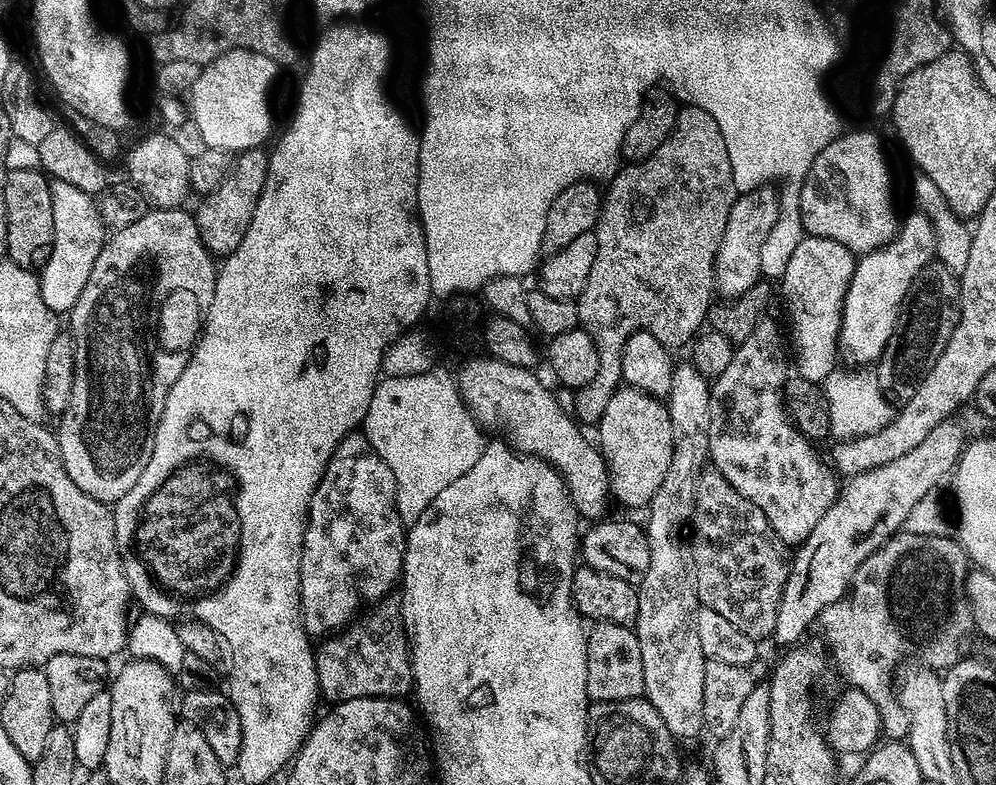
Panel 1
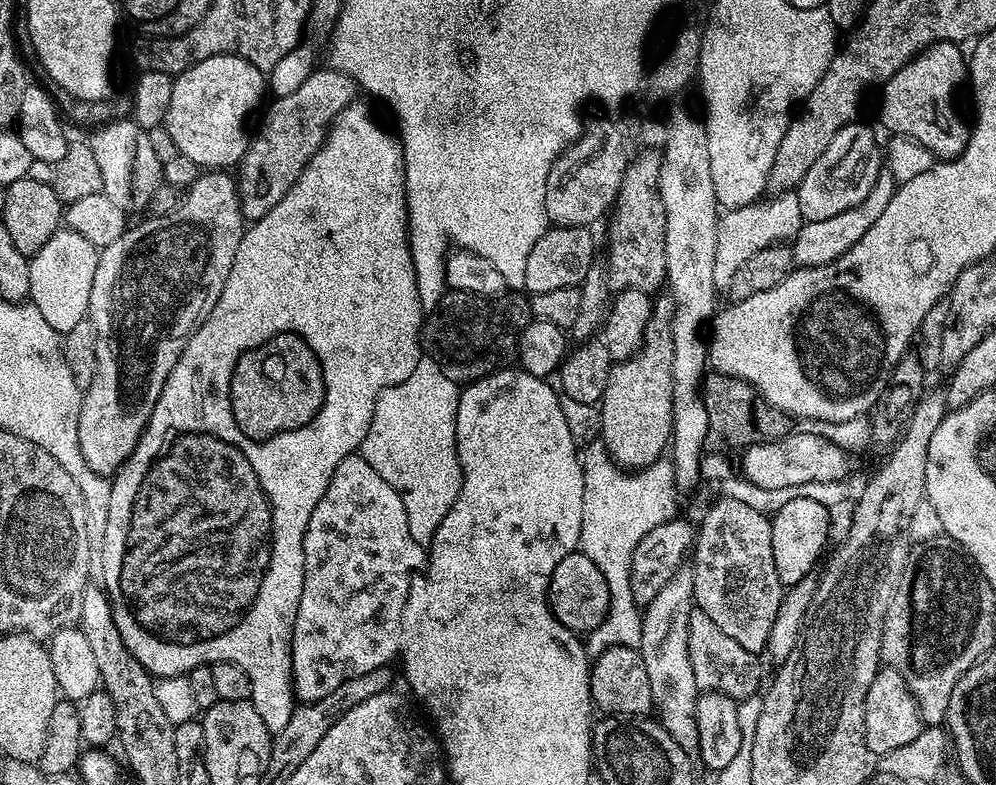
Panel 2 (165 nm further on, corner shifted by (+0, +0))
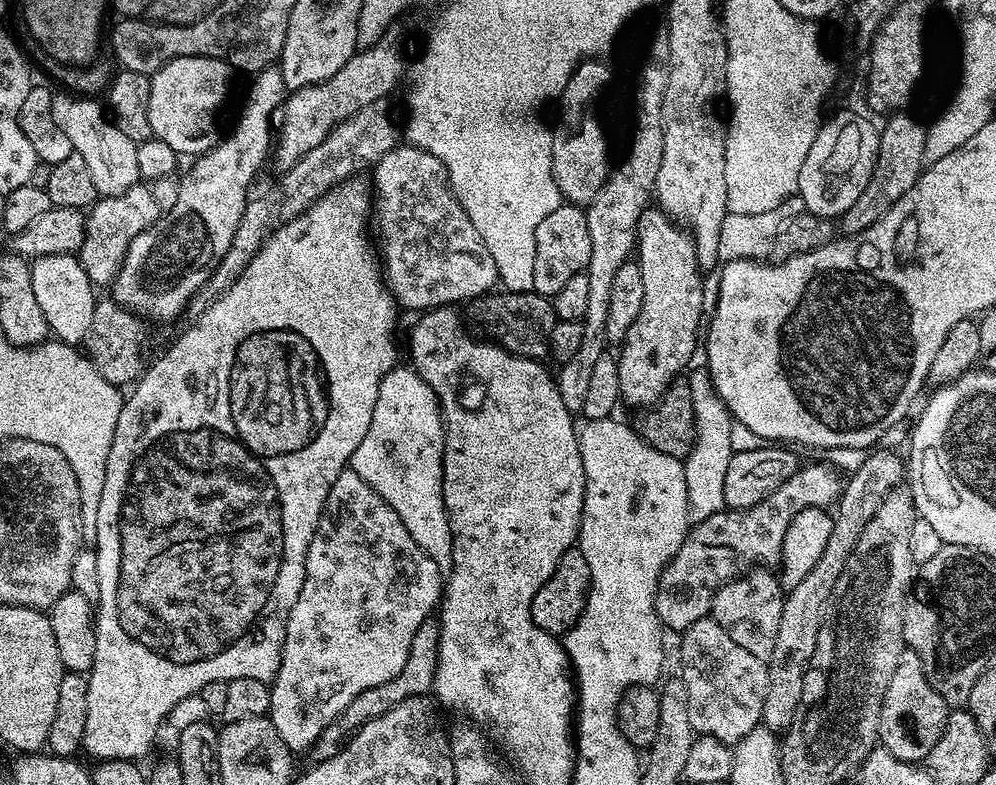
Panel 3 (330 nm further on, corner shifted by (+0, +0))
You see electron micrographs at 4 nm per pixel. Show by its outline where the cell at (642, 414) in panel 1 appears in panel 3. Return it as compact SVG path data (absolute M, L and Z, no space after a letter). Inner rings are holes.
M649 206L642 214L640 224L636 228L634 252L642 270L642 310L638 318L634 318L634 326L630 326L622 342L621 348L624 349L618 352L616 365L621 401L625 405L628 403L651 406L668 391L672 381L685 371L690 354L694 353L696 336L702 330L700 322L705 319L703 294L706 284L700 281L702 269L696 261L696 251L691 236L659 206Z

